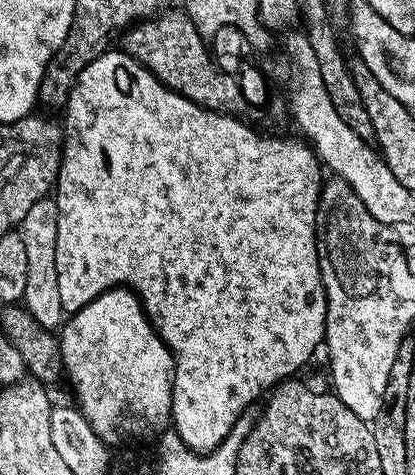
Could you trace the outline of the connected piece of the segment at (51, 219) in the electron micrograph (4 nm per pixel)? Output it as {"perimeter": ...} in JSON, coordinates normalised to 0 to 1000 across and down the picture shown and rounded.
{"perimeter":[[[113,413],[87,421],[67,455],[58,455],[48,491],[67,537],[67,598],[58,604],[53,636],[65,657],[111,695],[137,697],[152,684],[164,657],[145,640],[145,598],[135,573],[135,472],[140,469],[140,427]]]}

